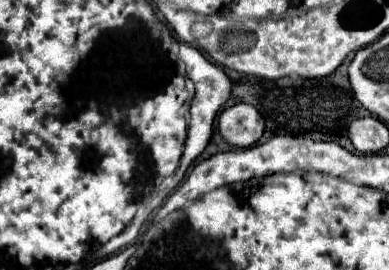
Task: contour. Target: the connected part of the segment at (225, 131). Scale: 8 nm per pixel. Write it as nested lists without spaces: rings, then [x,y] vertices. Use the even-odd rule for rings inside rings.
[[[238,103],[220,113],[218,131],[232,147],[250,147],[264,133],[264,119],[254,105]]]

